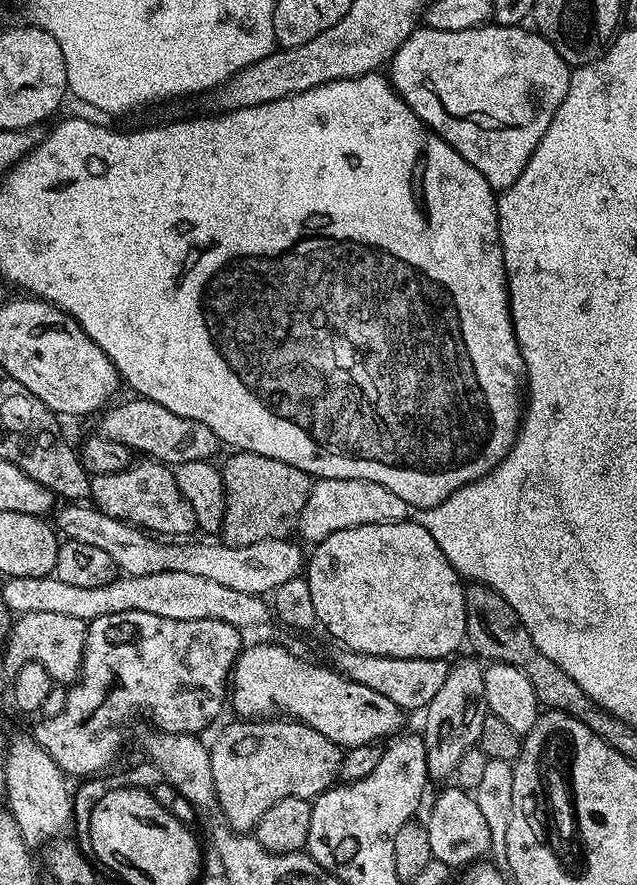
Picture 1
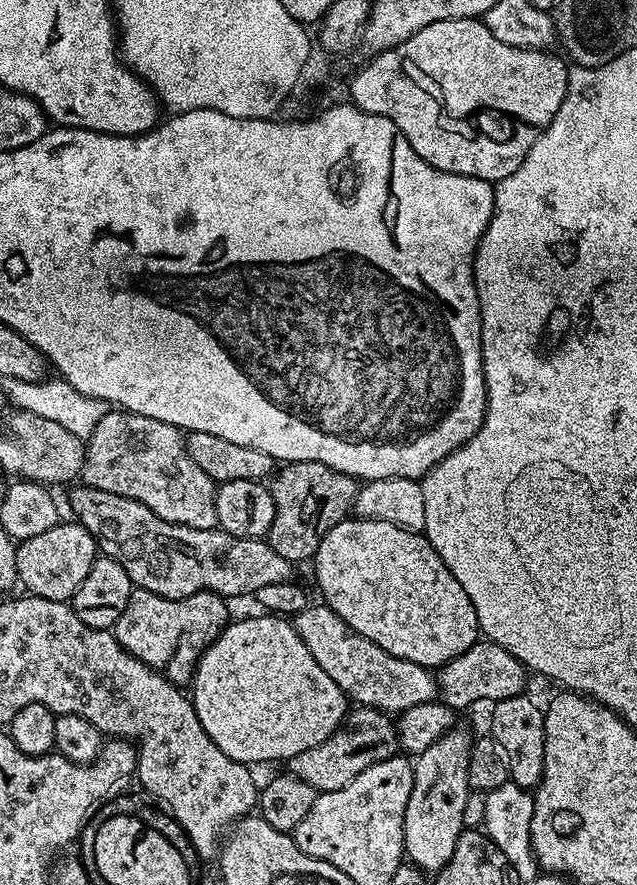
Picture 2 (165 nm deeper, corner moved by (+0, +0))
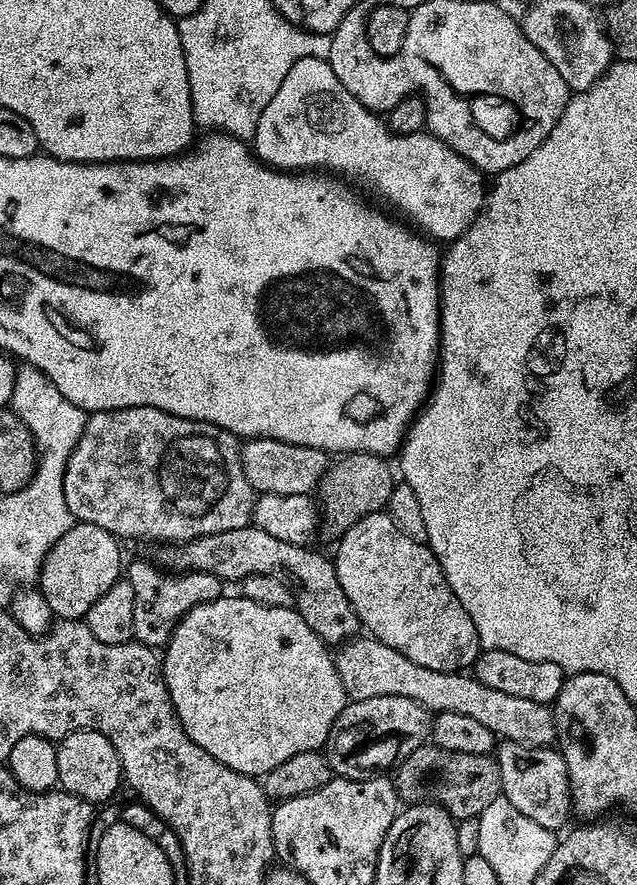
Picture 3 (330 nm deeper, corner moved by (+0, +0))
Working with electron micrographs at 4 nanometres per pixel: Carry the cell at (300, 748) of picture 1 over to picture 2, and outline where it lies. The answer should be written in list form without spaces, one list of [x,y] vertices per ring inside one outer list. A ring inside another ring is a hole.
[[[360,706],[351,713],[350,724],[351,720],[352,728],[342,726],[333,736],[326,738],[326,742],[310,750],[302,750],[302,754],[287,761],[287,771],[302,778],[302,782],[310,782],[310,786],[314,786],[317,793],[333,792],[342,790],[342,786],[358,778],[362,770],[397,755],[399,737],[396,735],[393,717],[389,713],[379,712],[377,708]]]

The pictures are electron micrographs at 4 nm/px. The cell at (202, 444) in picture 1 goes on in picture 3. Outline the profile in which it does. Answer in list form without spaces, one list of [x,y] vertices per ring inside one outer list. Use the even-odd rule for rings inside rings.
[[[248,438],[241,443],[242,470],[256,494],[302,494],[315,493],[330,463],[329,453],[310,446],[294,446],[274,438]]]

